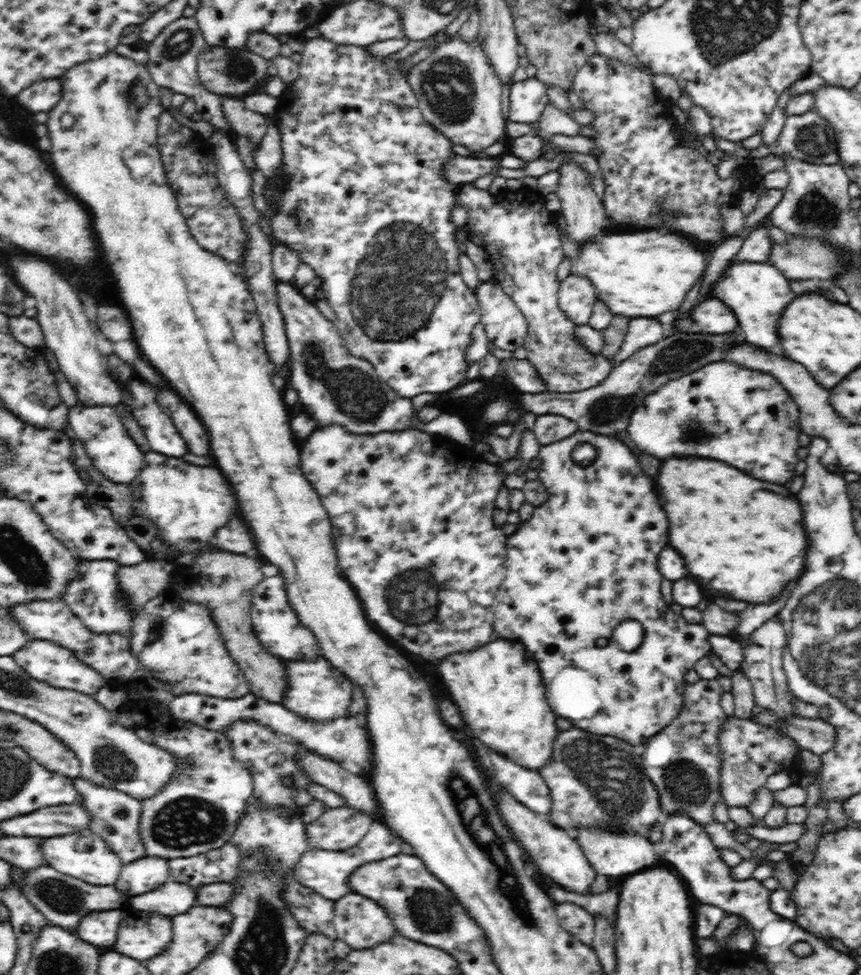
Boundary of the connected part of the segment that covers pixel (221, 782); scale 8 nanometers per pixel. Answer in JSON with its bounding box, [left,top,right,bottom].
[139,718,253,858]

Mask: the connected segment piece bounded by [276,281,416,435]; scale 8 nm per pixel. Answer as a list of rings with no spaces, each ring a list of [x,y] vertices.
[[[278,281],[276,288],[291,350],[286,385],[298,393],[302,410],[316,421],[317,429],[338,424],[350,434],[370,435],[414,428],[411,399],[401,397],[376,374],[370,362],[348,350],[336,323],[320,313],[314,300],[305,298],[293,283]]]

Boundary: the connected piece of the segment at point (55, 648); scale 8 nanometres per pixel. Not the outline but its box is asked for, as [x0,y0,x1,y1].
[11,639,106,696]

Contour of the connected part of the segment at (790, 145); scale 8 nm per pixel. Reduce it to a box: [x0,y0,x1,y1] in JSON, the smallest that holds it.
[777,109,841,165]

